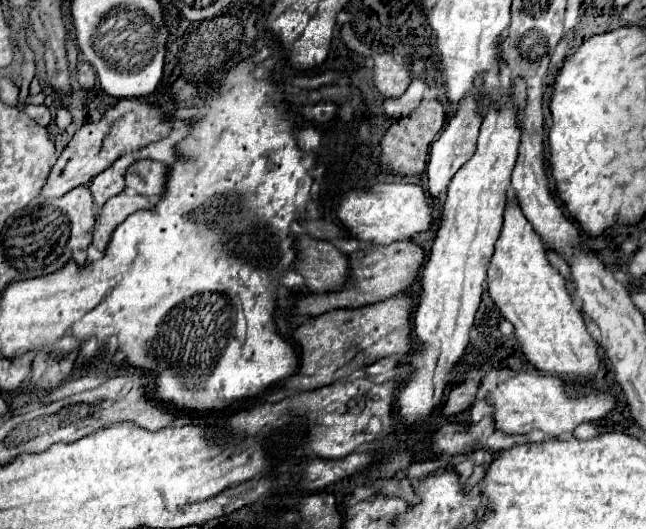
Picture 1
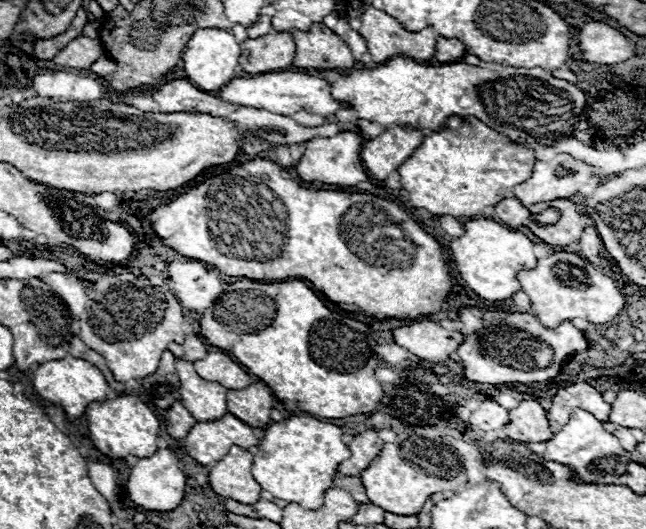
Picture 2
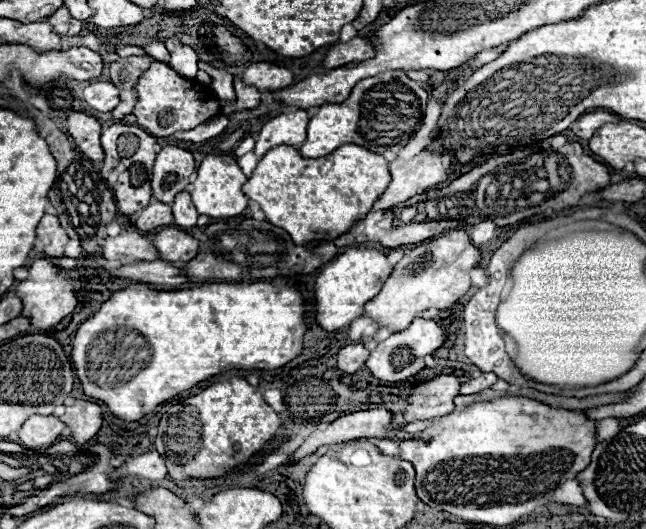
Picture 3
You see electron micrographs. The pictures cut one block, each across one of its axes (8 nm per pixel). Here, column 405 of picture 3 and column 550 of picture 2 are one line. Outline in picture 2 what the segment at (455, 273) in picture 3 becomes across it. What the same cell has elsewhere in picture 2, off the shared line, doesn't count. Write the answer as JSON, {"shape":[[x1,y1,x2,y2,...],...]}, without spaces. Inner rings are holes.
{"shape":[[554,252,548,258,540,258,534,270,522,270,518,274,518,282,530,296,536,318,546,328,556,328,556,324,574,318,584,318,592,324,606,324,614,320,626,304,620,288,610,276,594,270,580,256,570,252]]}

